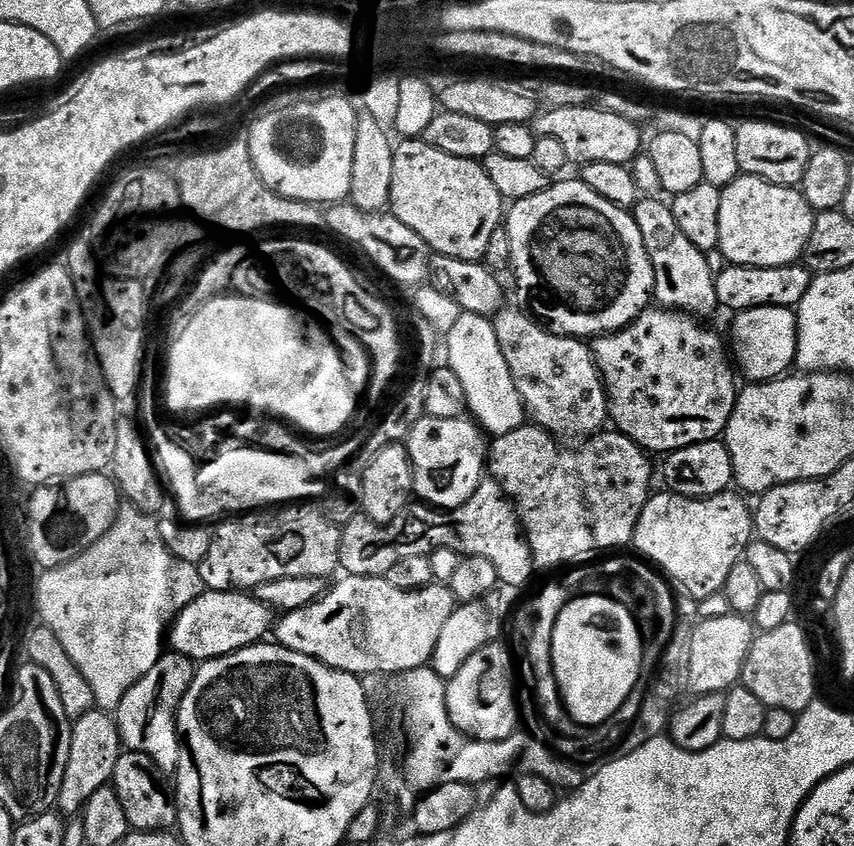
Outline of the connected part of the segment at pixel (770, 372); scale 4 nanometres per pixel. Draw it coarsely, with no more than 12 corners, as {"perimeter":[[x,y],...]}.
{"perimeter":[[754,307],[733,320],[732,354],[751,383],[795,365],[793,309]]}

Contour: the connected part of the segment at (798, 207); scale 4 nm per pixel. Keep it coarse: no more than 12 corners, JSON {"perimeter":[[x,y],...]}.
{"perimeter":[[741,175],[722,189],[719,255],[795,264],[816,213],[799,187]]}

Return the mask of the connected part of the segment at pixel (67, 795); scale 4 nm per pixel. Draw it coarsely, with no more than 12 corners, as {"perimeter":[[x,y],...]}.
{"perimeter":[[107,711],[75,720],[56,808],[79,817],[111,785],[120,727]]}

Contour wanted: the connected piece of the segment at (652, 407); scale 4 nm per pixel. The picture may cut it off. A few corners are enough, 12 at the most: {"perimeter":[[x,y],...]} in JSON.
{"perimeter":[[686,312],[591,341],[615,431],[649,454],[723,437],[738,372]]}

